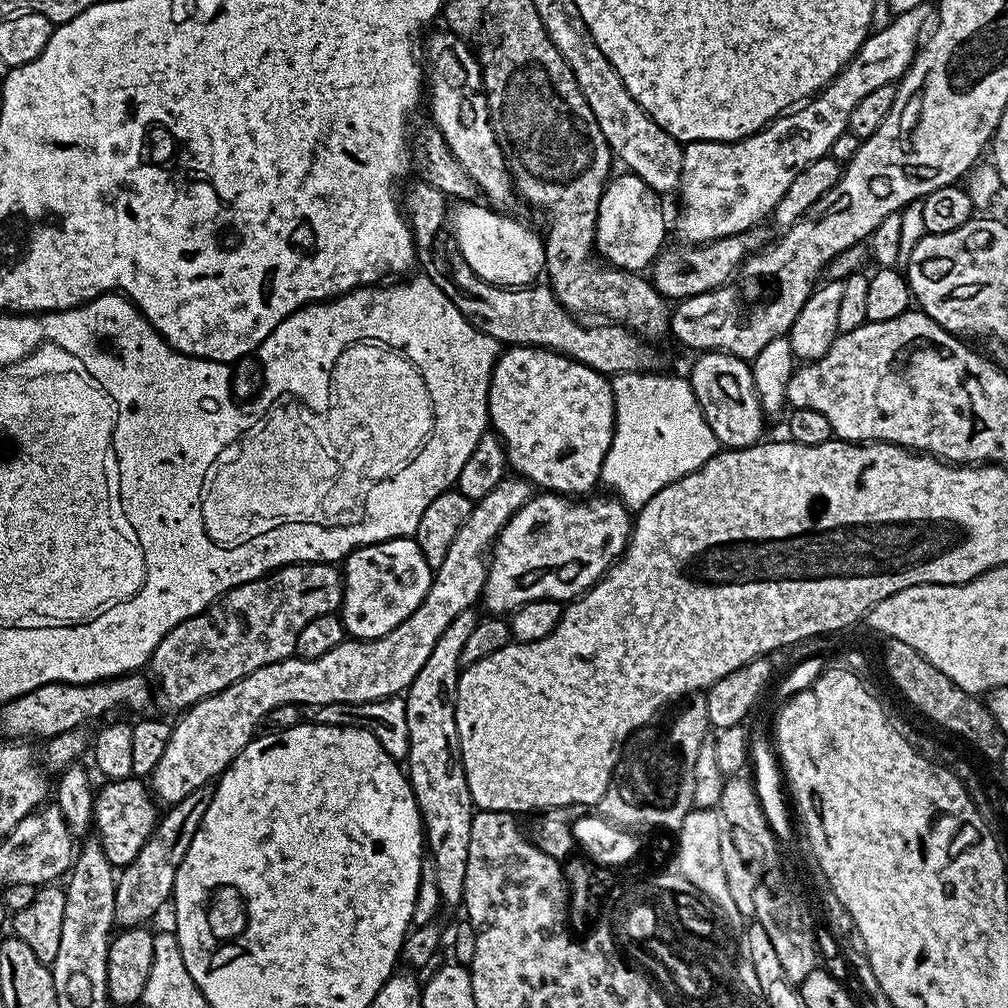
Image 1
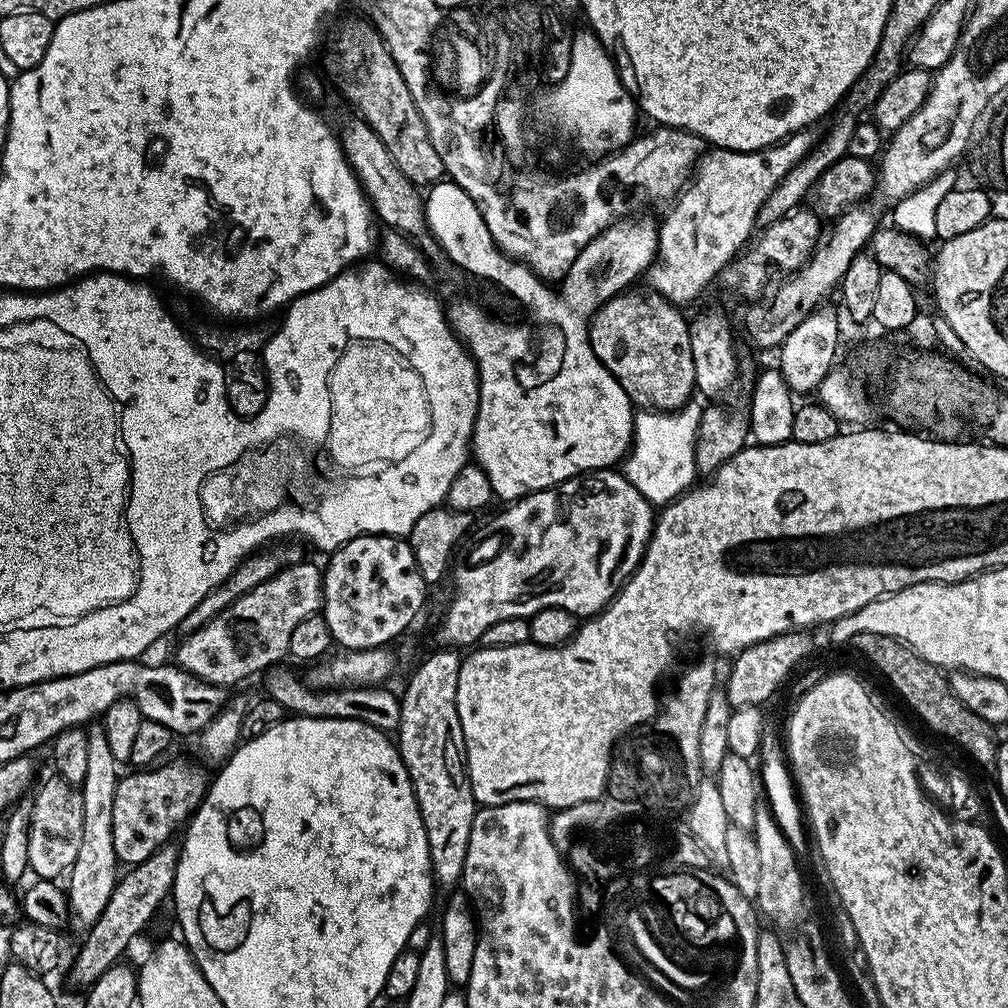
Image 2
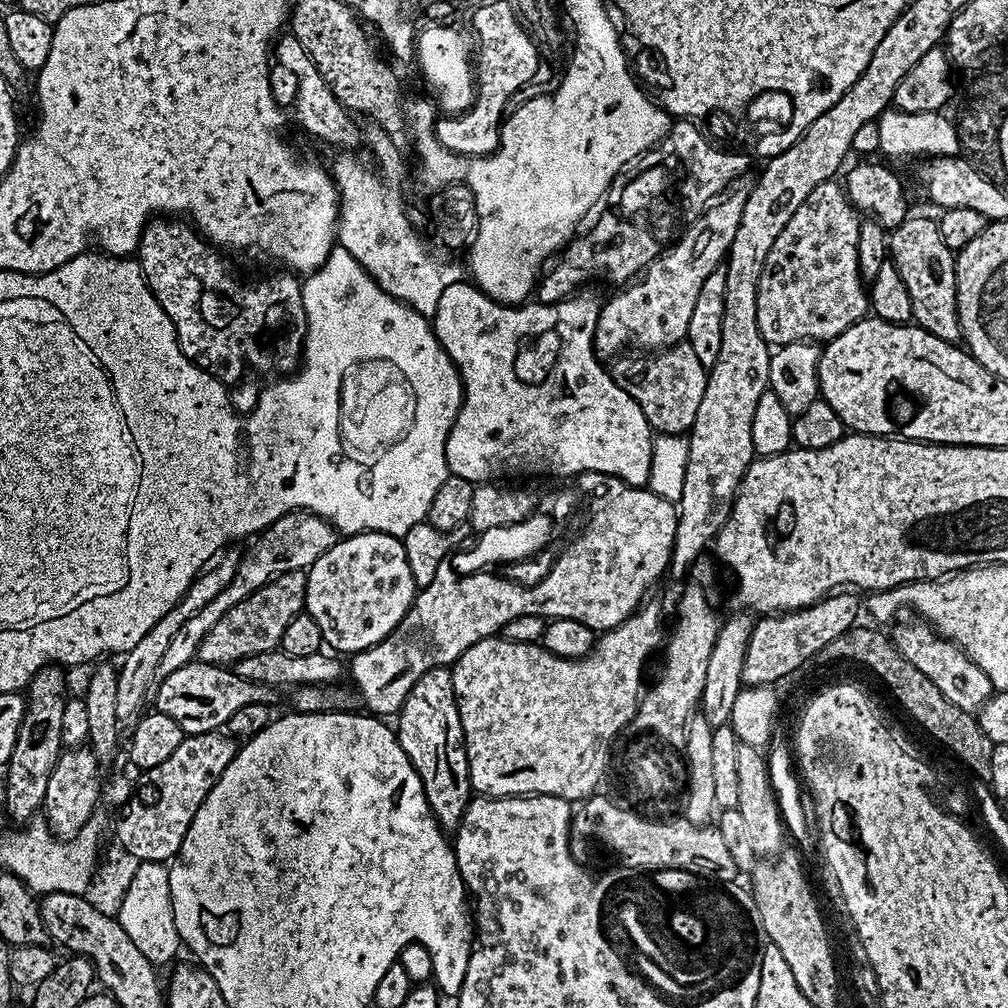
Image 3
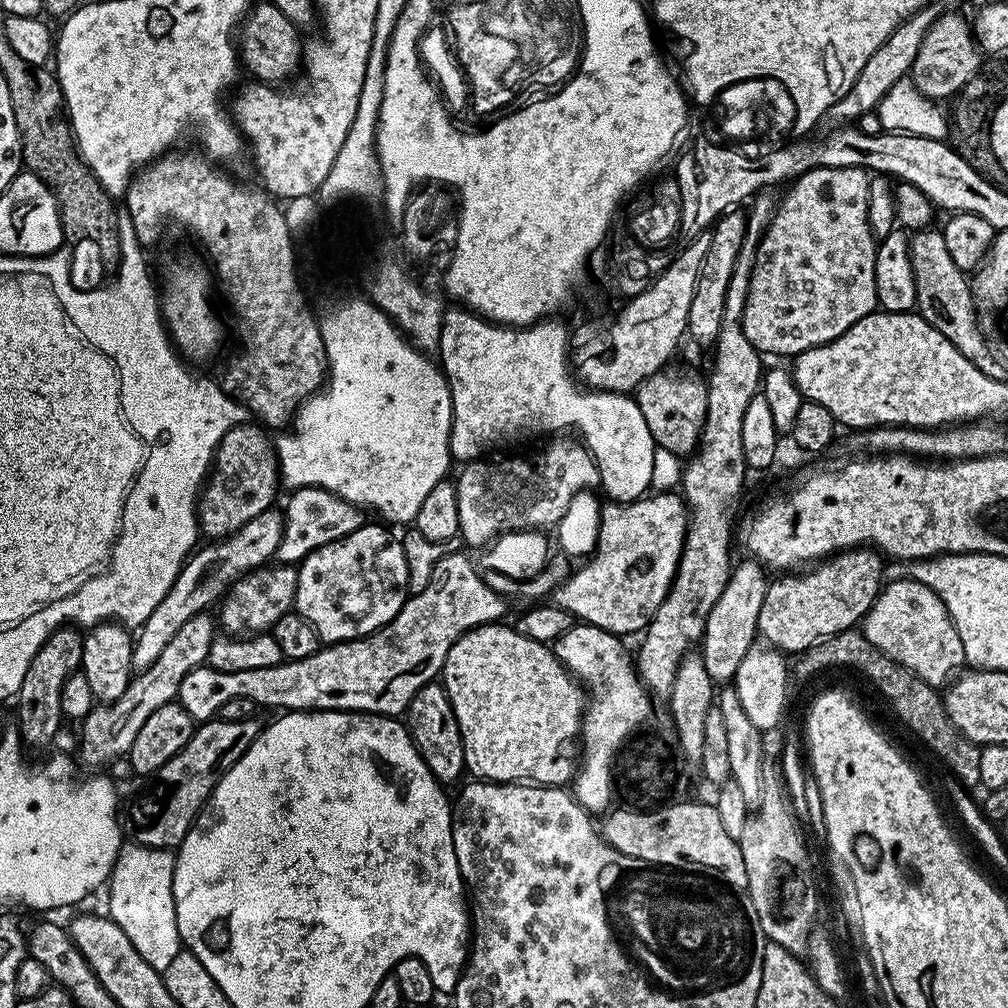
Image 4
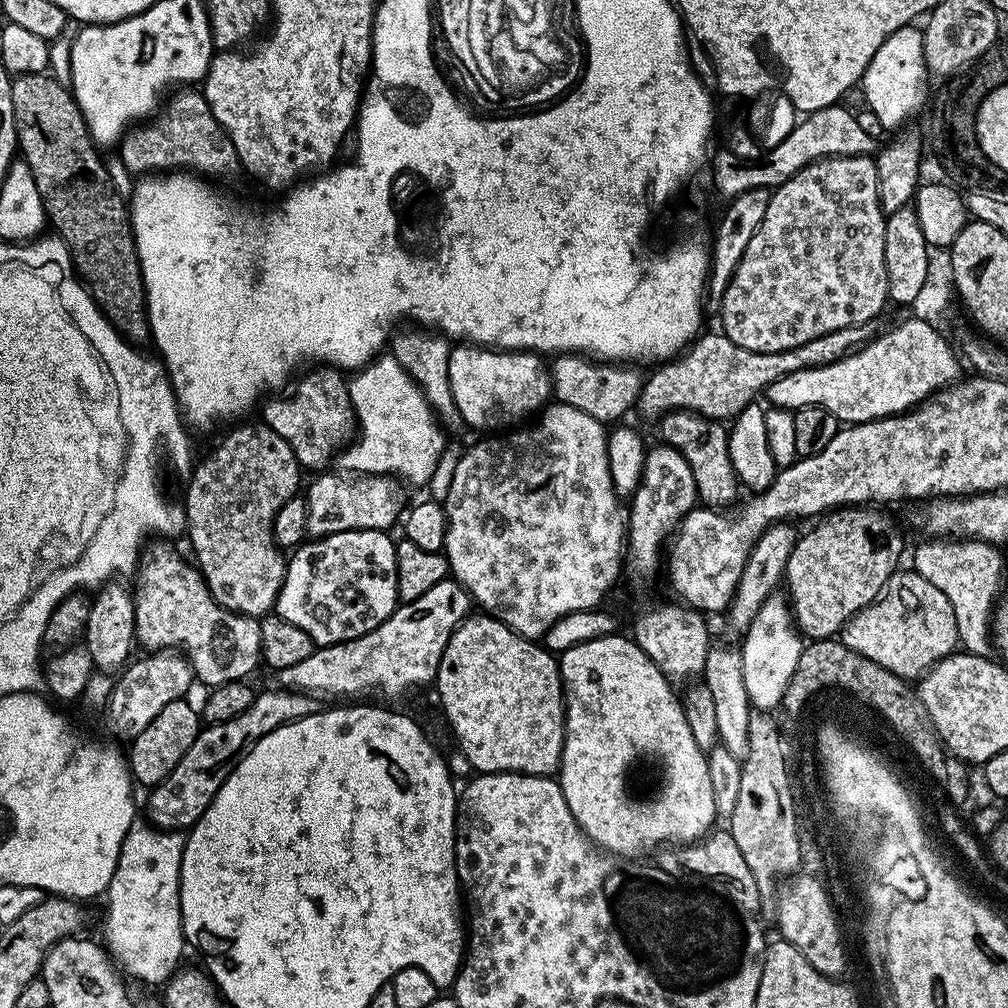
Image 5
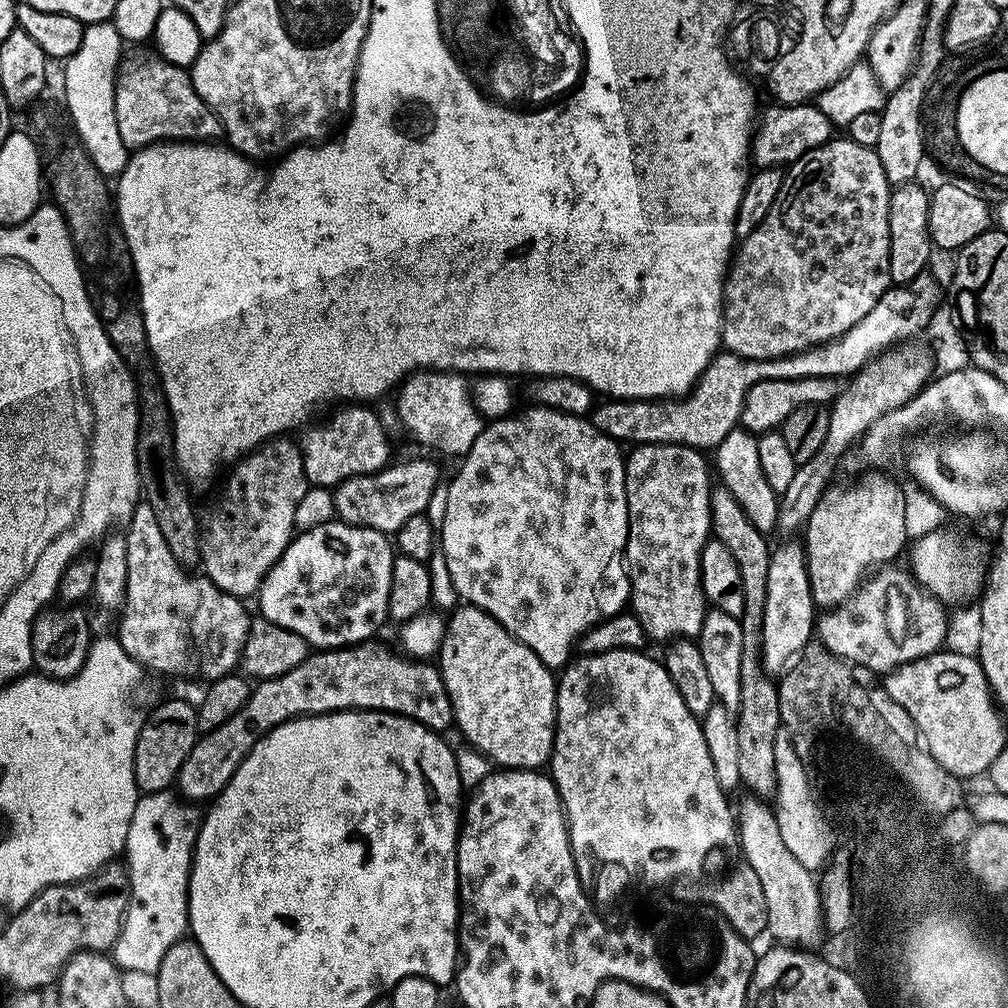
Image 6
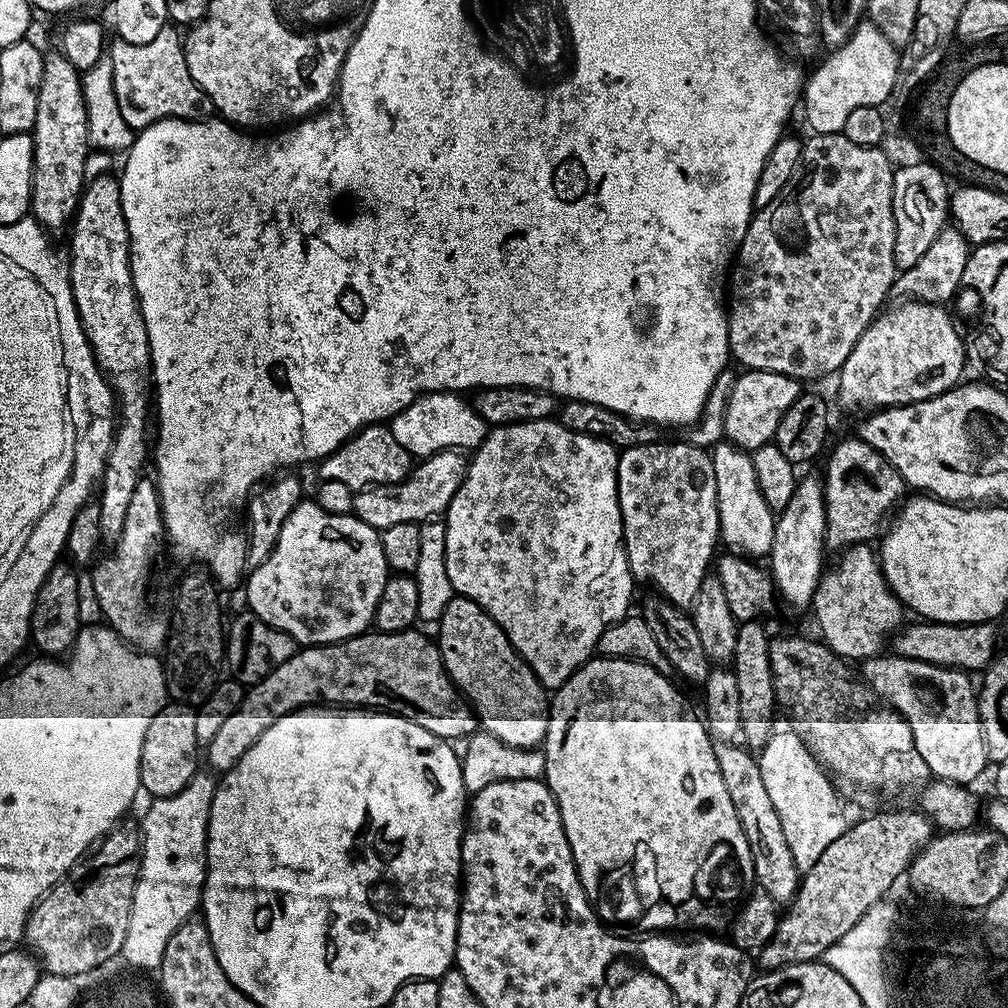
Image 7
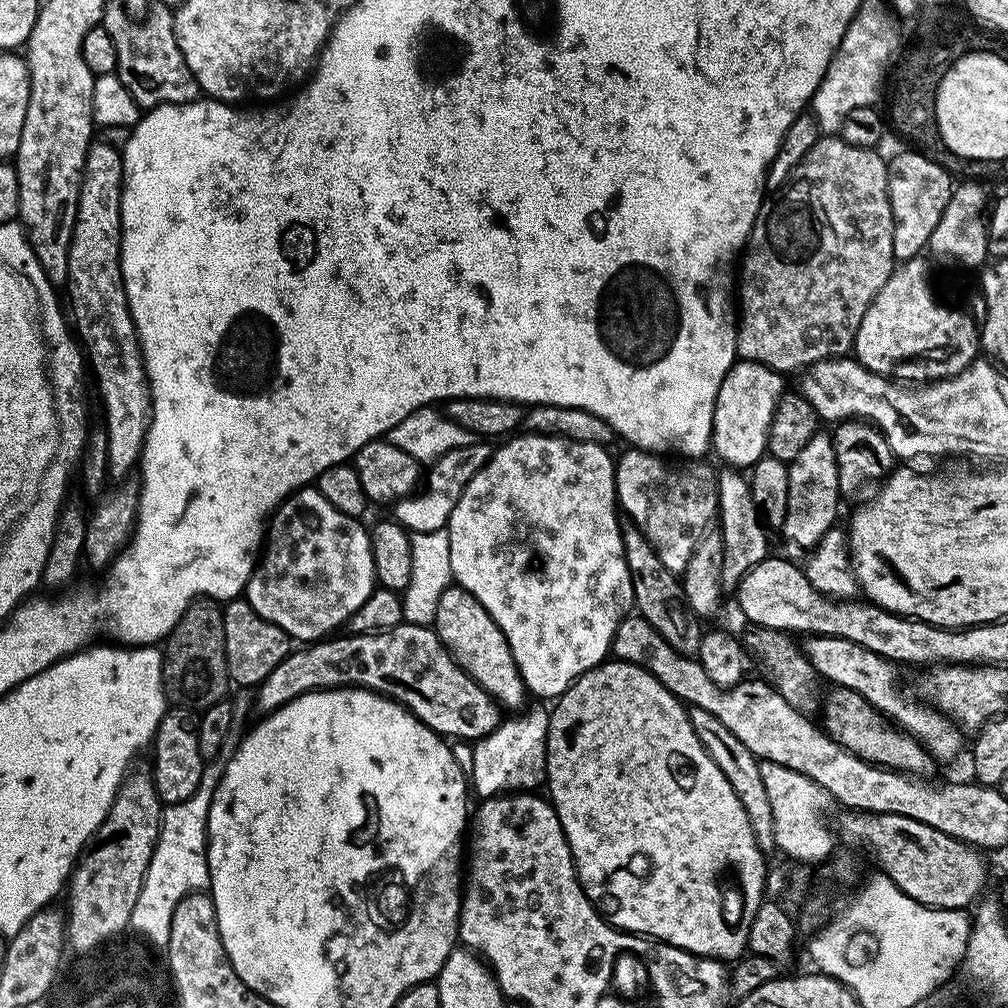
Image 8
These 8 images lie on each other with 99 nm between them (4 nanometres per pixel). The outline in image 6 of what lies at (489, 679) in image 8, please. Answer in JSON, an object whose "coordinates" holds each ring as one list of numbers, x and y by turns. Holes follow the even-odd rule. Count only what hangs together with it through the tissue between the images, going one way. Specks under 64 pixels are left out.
{"coordinates":[[460,606,447,617,438,667,452,703,455,727,460,727,461,734,473,749,504,770,540,770,551,761,552,743,556,737,558,680,553,669,546,667,530,646,515,640,488,612]]}

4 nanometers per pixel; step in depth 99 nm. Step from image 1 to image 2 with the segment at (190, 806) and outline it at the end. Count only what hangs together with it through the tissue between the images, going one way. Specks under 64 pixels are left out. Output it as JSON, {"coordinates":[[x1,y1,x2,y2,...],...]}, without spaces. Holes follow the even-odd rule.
{"coordinates":[[175,843,162,845,146,862,131,865,128,872,116,881,116,889,110,894,110,902,106,902,106,910,87,929,84,945,72,964,72,976,83,986,90,986,102,974,117,963,116,960,132,944,132,939,147,926,160,903,169,899,172,883,176,877,176,867,180,861,180,849]]}

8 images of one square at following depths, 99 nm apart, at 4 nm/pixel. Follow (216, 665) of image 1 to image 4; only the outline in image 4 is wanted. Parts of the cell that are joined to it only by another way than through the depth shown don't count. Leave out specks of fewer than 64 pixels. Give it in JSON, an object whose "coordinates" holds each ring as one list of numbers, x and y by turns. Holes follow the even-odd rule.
{"coordinates":[[265,566,255,572,247,572,224,593,219,605,218,624,225,633,237,638,247,637,249,634,264,634,272,629,278,618,282,618,282,614,293,611,298,590,298,571,292,566,272,567]]}

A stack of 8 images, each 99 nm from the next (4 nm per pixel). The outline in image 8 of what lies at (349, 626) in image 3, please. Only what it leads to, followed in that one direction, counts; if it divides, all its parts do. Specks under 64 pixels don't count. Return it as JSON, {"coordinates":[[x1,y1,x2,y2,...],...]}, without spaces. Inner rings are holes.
{"coordinates":[[305,486,293,492,270,517,262,555,248,580,246,599,250,606,254,606,262,618,286,630,286,634,296,642,323,640,343,629,366,598,370,598,373,588,377,587,369,529,363,528,360,523,357,517,334,510,334,506,330,506,330,502,326,502,314,486]]}

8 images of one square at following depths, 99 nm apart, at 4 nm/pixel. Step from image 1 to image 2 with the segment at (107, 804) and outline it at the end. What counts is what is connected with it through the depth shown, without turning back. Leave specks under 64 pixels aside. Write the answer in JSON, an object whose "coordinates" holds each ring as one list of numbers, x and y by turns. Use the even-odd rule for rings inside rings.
{"coordinates":[[172,760,169,764,161,763,159,766,149,767,147,770,132,770,132,773,121,775,118,786,114,790,114,854,117,861,121,865,131,866,134,864,141,864,146,862,146,858,150,858,150,854,154,854,158,849,169,843,173,839,172,835,176,832,176,827,187,825,191,815,200,807,200,803,204,801,204,796,208,793,208,786,210,783,210,776,207,776,198,765,192,760]]}

